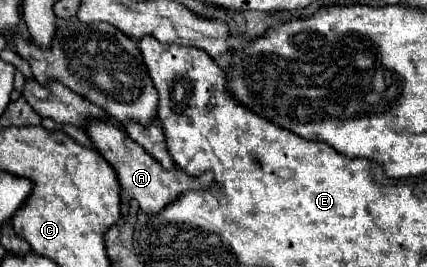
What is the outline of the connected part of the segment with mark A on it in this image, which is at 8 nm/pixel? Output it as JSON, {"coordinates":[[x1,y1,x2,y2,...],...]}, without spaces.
{"coordinates":[[91,120,89,128,87,128,87,134,93,140,93,144,97,146,97,150,101,152,101,156,115,168,115,172,119,176,119,182,121,182,121,214,123,214,123,217,127,217,129,214,131,199,139,202,143,212,159,214,169,204,173,204,177,198,181,198,183,192,207,190,211,182,214,182,212,172,194,177,187,172,183,172,181,168,165,170,157,160,153,160,153,156,149,156,149,152,145,152,145,148,141,148,137,142,129,140,125,136,125,132,121,128,117,128,117,124,103,122,103,120]]}

